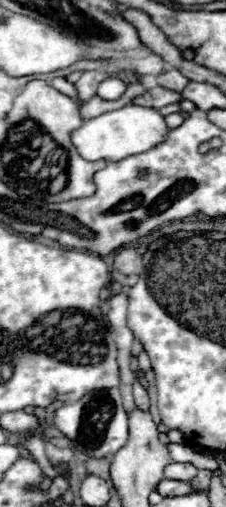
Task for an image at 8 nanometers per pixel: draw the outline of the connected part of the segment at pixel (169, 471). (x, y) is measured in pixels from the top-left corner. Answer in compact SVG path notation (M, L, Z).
M170 462L166 468L164 468L164 478L170 478L170 480L192 480L196 476L196 466L192 464L178 464L178 462Z

